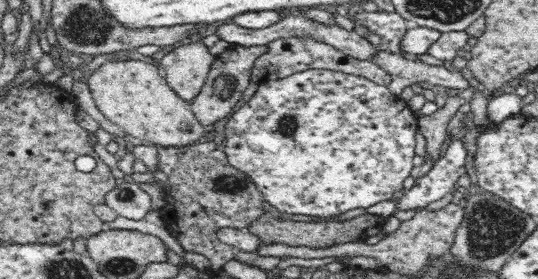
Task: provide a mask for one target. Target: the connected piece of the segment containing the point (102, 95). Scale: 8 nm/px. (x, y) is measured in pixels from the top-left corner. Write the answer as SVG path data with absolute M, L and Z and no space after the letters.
M108 61L88 77L86 84L100 112L127 136L162 148L188 148L205 138L205 127L194 116L190 103L170 88L159 68L151 63Z

